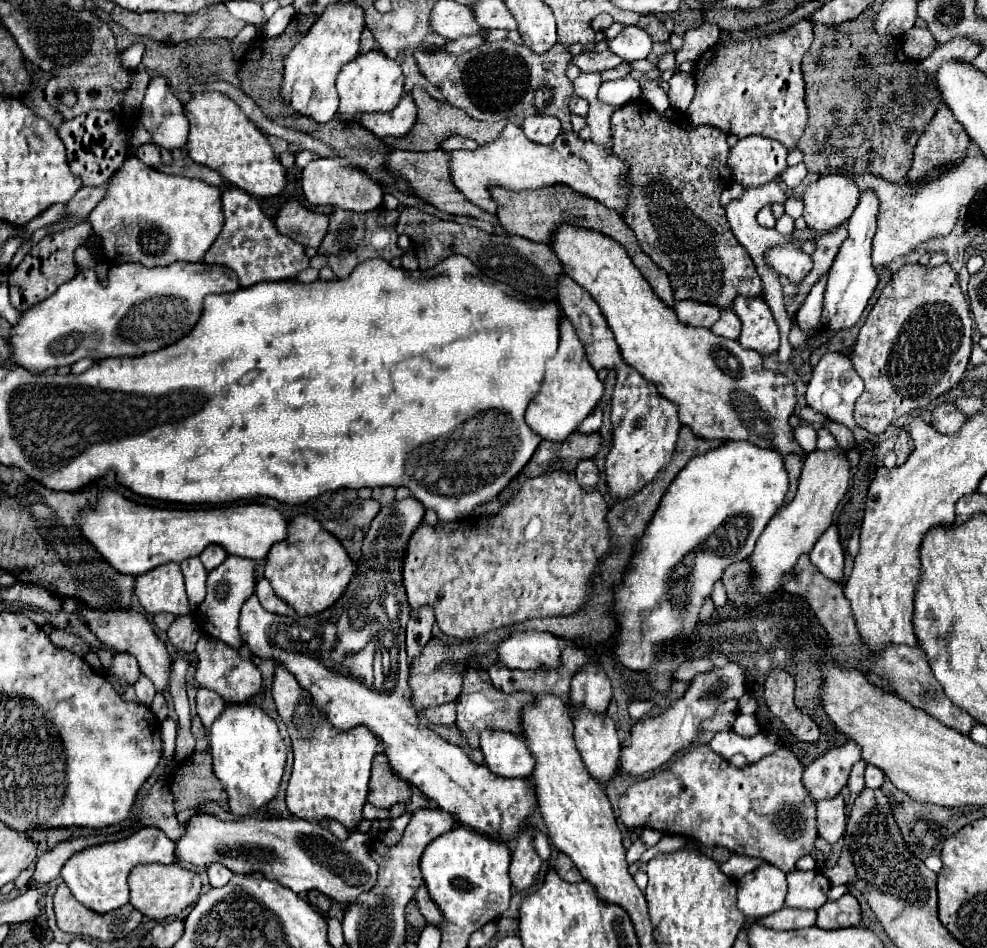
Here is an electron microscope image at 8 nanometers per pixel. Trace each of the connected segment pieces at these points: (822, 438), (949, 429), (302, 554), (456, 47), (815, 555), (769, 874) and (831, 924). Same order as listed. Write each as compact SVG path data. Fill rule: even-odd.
M820 428L820 430L818 430L818 442L816 442L816 448L818 448L818 450L822 450L822 452L838 450L838 454L844 454L844 452L840 450L838 442L834 440L834 436L832 436L832 434L828 434L828 430L824 430L824 428Z
M944 402L932 410L932 426L944 434L954 434L956 430L960 430L964 420L966 414L956 410L956 406L950 402Z
M298 514L288 522L286 540L274 544L266 556L264 576L270 580L278 598L290 604L296 614L310 616L332 606L346 590L356 566L344 546L326 532L310 514Z
M464 36L458 40L448 40L446 50L452 54L462 54L462 52L468 52L472 48L478 48L482 42L484 42L482 36Z
M832 524L810 550L810 562L830 580L840 582L844 570L844 548L838 524Z
M762 864L738 880L738 910L748 920L758 920L784 908L786 874L774 864Z
M844 894L842 898L830 900L828 904L824 904L824 908L818 910L816 926L826 930L848 928L848 926L858 926L860 918L862 918L862 912L856 896Z

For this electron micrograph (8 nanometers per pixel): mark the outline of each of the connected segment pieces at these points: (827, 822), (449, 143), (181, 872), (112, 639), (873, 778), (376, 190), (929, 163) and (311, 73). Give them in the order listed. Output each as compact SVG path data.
M842 796L820 800L816 804L816 820L818 820L818 836L824 838L828 844L836 844L846 828L846 812Z
M448 136L448 140L444 140L444 144L440 146L442 150L474 150L478 148L476 140L468 140L464 136Z
M138 864L132 868L128 876L128 886L130 886L130 904L152 920L178 916L186 906L196 902L200 896L200 876L178 864L172 864L172 866Z
M78 602L78 616L86 622L86 626L98 636L100 642L104 642L108 648L116 650L116 652L128 652L132 654L138 664L140 664L140 670L144 676L148 676L156 690L162 692L168 688L168 672L170 672L170 654L166 650L166 646L162 644L162 640L156 636L156 632L152 630L152 624L146 620L144 614L140 614L138 610L134 608L124 608L124 612L100 612L98 608L84 608L84 604Z
M866 766L866 786L868 788L880 788L882 786L882 782L884 782L884 774L876 768L876 766Z
M318 158L312 160L302 170L302 190L310 204L330 204L342 210L354 210L354 212L368 212L382 204L382 188L378 182L374 182L368 174L342 166L338 160L332 158Z
M940 104L928 128L924 130L924 134L916 144L908 180L914 182L924 174L928 174L930 170L940 168L948 162L954 164L960 162L966 156L968 142L970 142L968 134L952 116L950 108L946 104Z
M336 2L312 24L306 36L290 50L284 60L282 98L296 112L312 116L316 122L330 122L338 110L336 76L342 66L358 56L360 34L364 30L364 12L354 2Z

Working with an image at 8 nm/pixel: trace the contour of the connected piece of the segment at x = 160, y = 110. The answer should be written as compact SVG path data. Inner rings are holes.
M154 76L142 100L144 128L152 140L168 150L184 148L188 140L188 120L182 112L182 102L166 92L166 78Z

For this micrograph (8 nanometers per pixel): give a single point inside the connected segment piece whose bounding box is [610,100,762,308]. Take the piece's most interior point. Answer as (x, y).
(677, 171)

